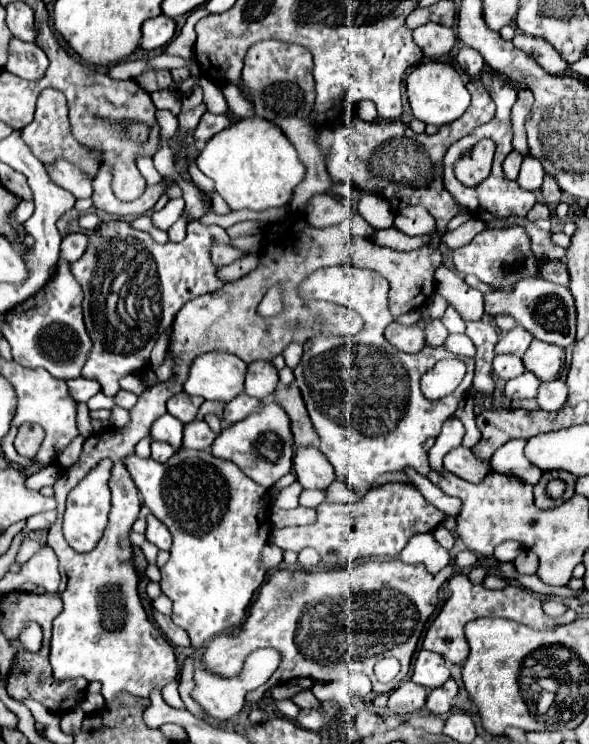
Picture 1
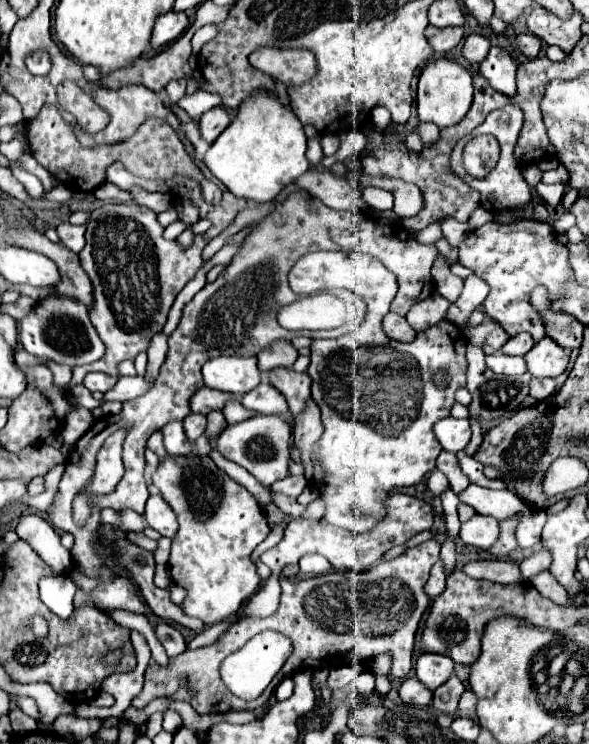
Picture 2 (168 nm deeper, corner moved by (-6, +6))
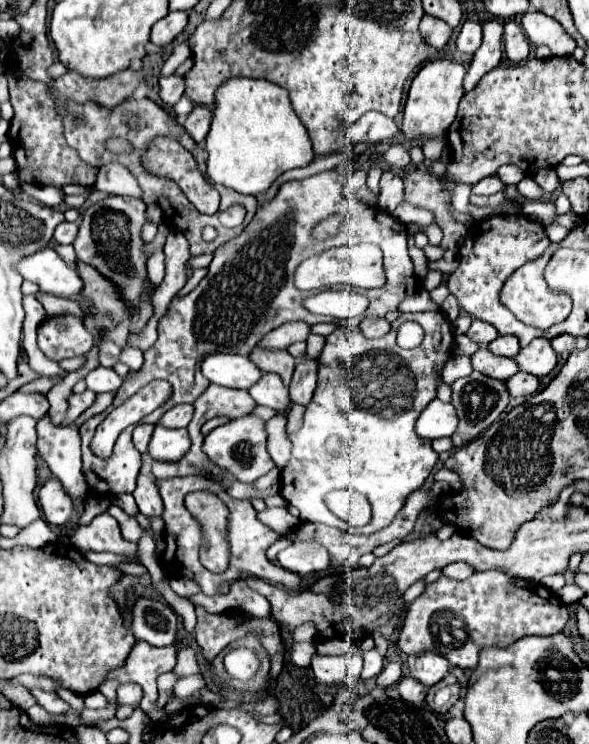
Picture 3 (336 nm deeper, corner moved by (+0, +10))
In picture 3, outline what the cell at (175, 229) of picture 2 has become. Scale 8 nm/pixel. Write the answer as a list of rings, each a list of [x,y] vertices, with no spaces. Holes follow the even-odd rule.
[[[161,254],[153,256],[149,262],[147,262],[147,272],[149,272],[149,278],[153,282],[153,286],[159,286],[163,276],[165,276],[165,258]]]

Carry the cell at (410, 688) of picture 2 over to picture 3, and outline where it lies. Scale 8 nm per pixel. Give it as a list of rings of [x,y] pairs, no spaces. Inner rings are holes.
[[[403,678],[397,688],[399,688],[401,698],[407,700],[407,702],[411,702],[411,704],[415,704],[415,706],[423,704],[423,700],[427,696],[425,694],[425,686],[421,682],[417,682],[415,678]]]

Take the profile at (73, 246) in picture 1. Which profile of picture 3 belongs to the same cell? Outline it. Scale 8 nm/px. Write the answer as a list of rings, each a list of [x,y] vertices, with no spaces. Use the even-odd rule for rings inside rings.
[[[61,222],[57,228],[55,228],[55,234],[53,234],[53,242],[55,244],[71,244],[75,240],[75,234],[77,234],[77,228],[79,224],[73,222]]]

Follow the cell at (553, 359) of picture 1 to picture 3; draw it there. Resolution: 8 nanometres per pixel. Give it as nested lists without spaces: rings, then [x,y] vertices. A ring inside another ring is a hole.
[[[537,338],[529,346],[521,348],[521,352],[515,356],[515,362],[519,370],[543,378],[557,366],[557,354],[555,350],[551,350],[549,340]]]

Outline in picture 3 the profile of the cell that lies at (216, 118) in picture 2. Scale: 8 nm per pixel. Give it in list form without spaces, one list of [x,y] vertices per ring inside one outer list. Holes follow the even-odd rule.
[[[195,106],[195,108],[191,110],[191,114],[187,116],[185,124],[183,124],[185,132],[187,132],[199,146],[203,146],[203,142],[205,142],[205,136],[207,136],[209,126],[211,126],[211,116],[213,116],[213,114],[211,114],[209,108],[205,108],[205,106]]]

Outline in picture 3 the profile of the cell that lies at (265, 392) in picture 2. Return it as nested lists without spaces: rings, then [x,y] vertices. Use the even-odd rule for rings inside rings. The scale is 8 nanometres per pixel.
[[[273,372],[263,374],[261,380],[249,388],[249,394],[257,404],[275,408],[277,412],[283,412],[283,408],[287,410],[291,404],[287,386],[283,386],[283,380],[279,378],[279,374],[273,374]]]

